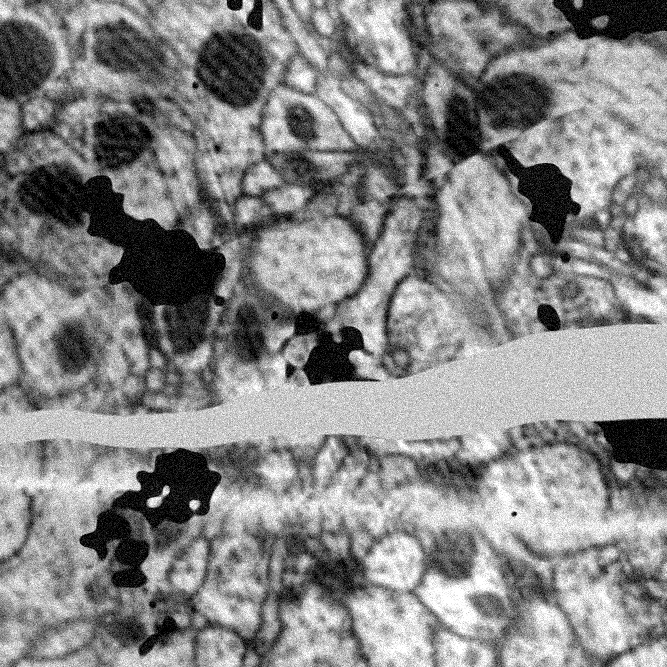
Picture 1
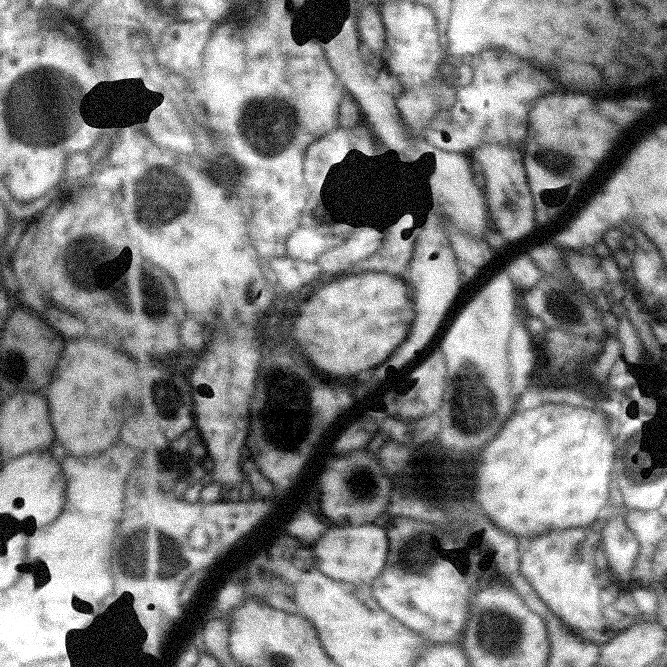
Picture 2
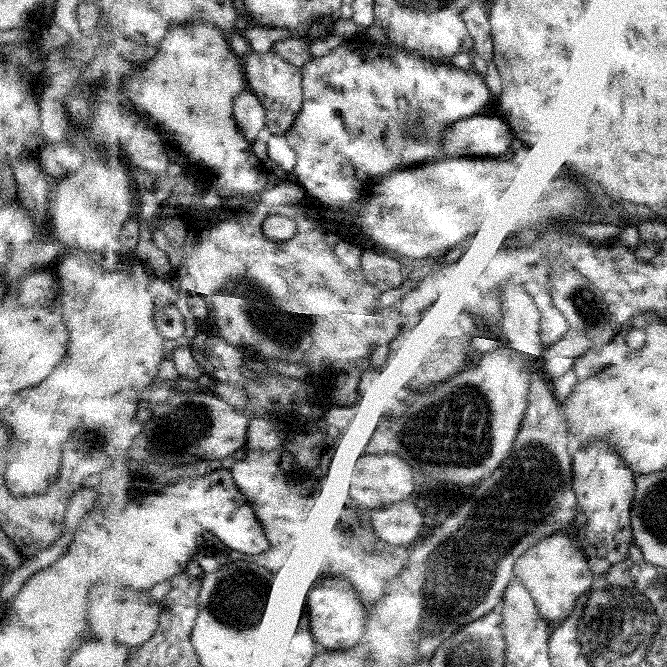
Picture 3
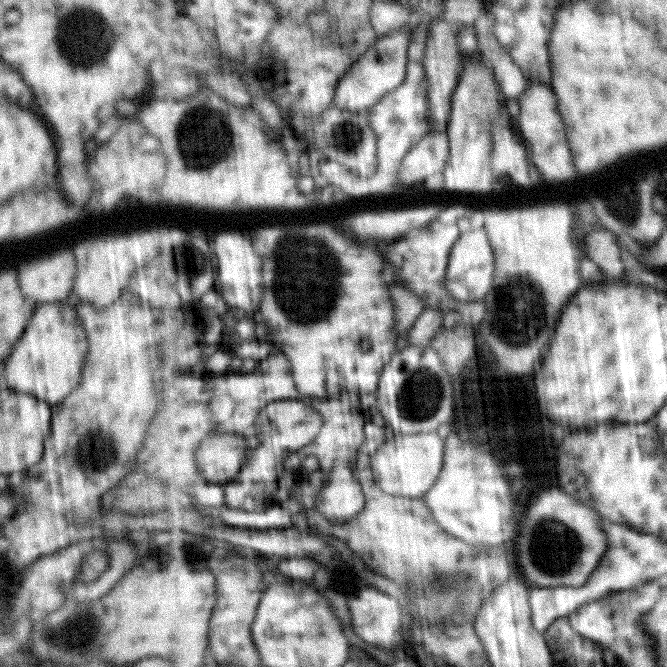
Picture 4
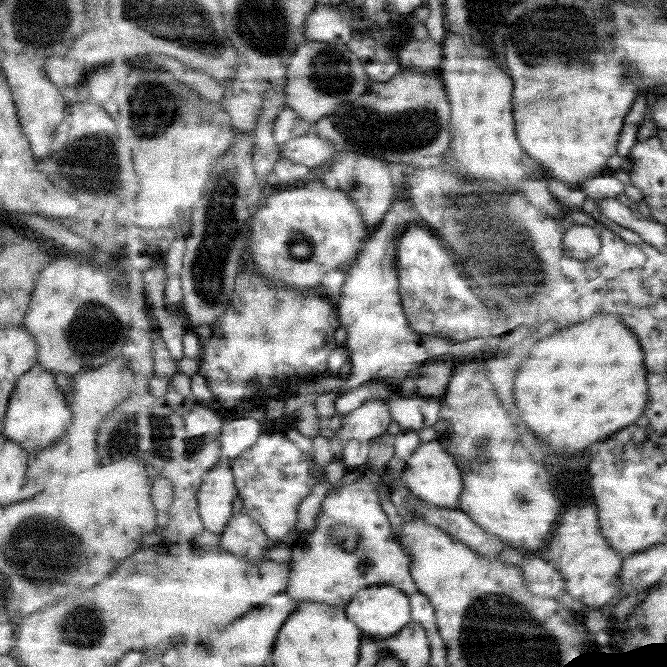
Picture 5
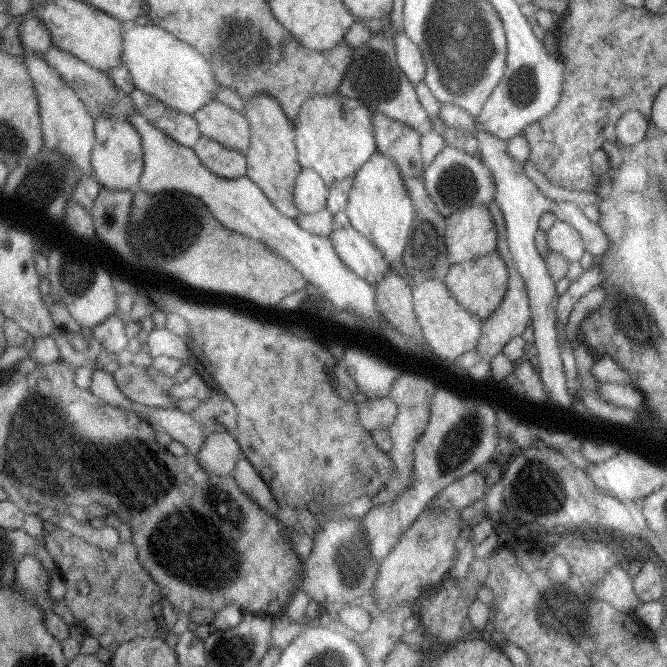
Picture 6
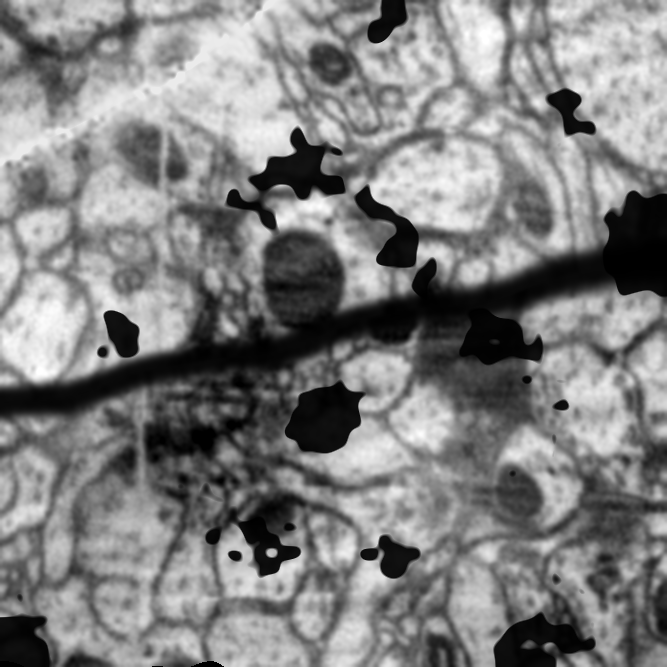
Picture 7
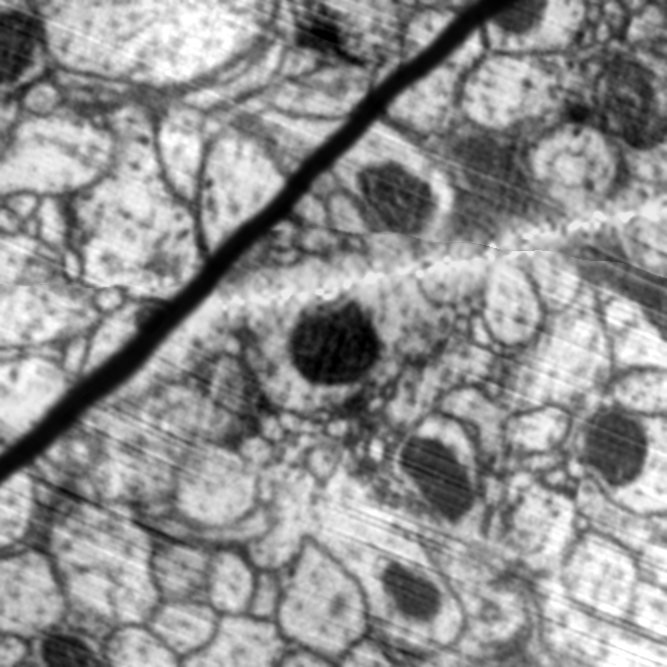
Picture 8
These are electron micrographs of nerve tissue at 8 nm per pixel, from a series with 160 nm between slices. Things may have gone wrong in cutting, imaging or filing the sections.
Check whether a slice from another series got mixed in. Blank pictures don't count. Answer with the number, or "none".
6

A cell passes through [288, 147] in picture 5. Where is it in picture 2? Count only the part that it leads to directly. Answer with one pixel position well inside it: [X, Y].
[363, 245]

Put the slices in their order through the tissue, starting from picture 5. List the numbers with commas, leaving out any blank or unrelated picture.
5, 1, 2, 4, 7, 8, 3

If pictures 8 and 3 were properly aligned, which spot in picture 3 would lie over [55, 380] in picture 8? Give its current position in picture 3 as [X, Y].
[208, 19]

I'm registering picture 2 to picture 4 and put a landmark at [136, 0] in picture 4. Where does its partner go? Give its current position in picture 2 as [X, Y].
[95, 66]

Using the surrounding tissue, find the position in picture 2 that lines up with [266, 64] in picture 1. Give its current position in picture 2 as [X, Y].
[308, 120]

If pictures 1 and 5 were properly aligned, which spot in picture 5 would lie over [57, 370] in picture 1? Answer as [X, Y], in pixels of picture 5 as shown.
[78, 343]

